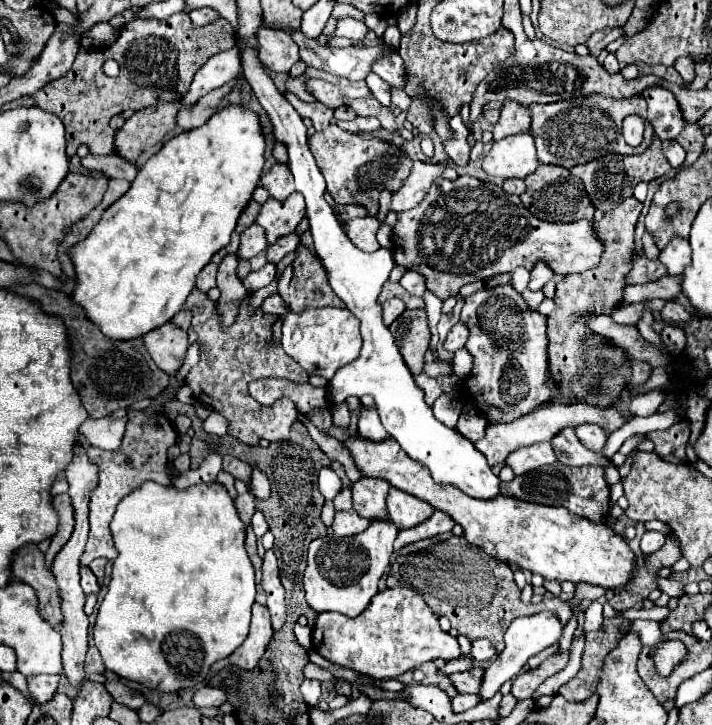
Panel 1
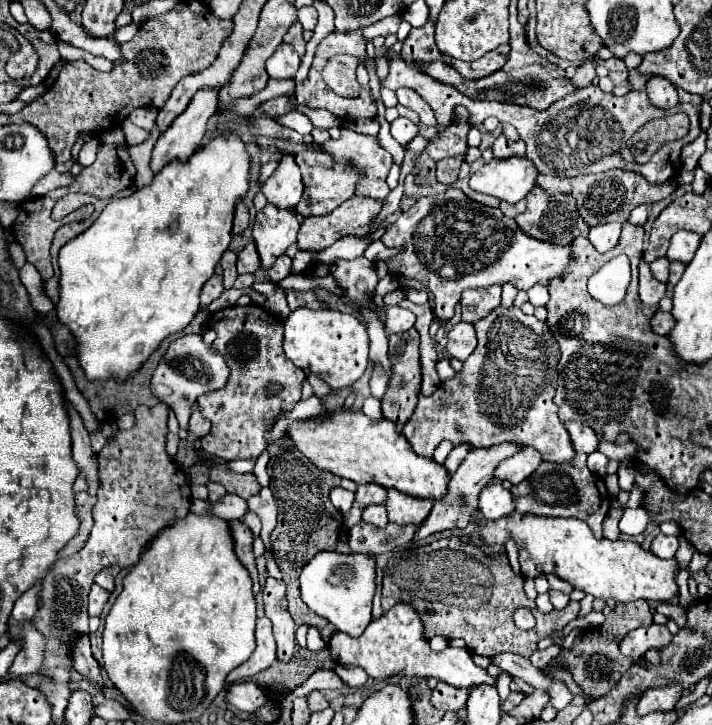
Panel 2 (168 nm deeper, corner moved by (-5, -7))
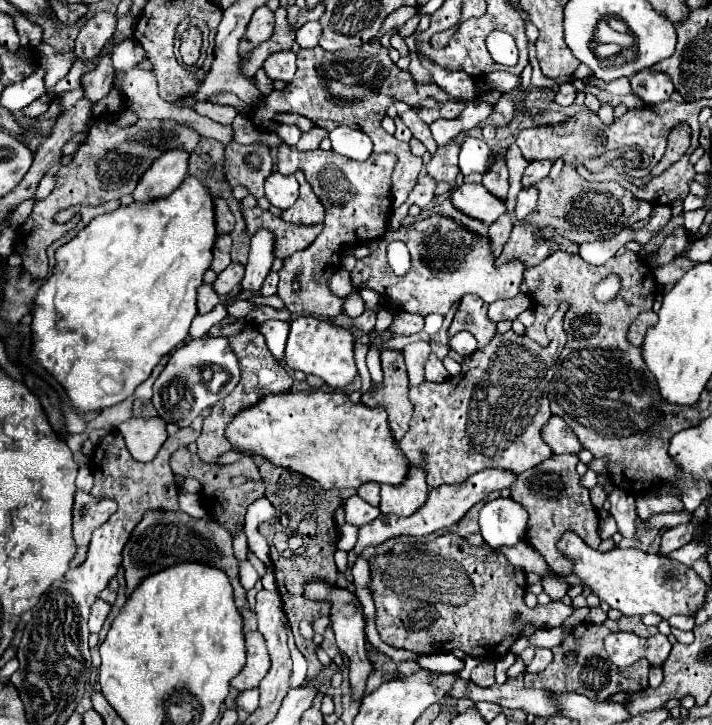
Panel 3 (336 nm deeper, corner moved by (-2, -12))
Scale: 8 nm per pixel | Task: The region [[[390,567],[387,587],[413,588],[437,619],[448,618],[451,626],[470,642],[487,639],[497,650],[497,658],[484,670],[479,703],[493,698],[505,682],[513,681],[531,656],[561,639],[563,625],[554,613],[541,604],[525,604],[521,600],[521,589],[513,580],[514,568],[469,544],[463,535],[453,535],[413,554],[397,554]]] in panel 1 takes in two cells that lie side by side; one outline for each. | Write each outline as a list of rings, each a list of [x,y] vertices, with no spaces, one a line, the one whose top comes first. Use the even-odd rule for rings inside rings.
[[[453,535],[413,554],[397,554],[390,567],[387,587],[413,588],[421,594],[437,619],[441,616],[448,618],[451,626],[472,643],[480,639],[489,640],[497,653],[501,653],[505,647],[504,634],[513,620],[547,611],[541,604],[525,604],[521,600],[521,589],[513,580],[513,567],[469,544],[463,535]]]
[[[551,611],[538,612],[532,614],[532,616],[519,617],[513,620],[504,634],[504,649],[502,649],[501,653],[498,653],[491,666],[484,670],[483,681],[478,692],[479,703],[493,698],[505,682],[513,681],[521,673],[521,668],[524,667],[531,656],[539,654],[548,646],[558,644],[562,631],[563,625],[561,621]]]

